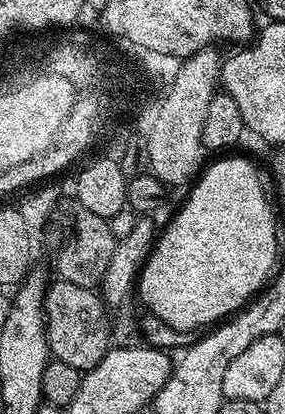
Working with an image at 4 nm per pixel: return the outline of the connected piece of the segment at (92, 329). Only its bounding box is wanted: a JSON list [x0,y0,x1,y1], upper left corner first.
[43,279,112,374]

